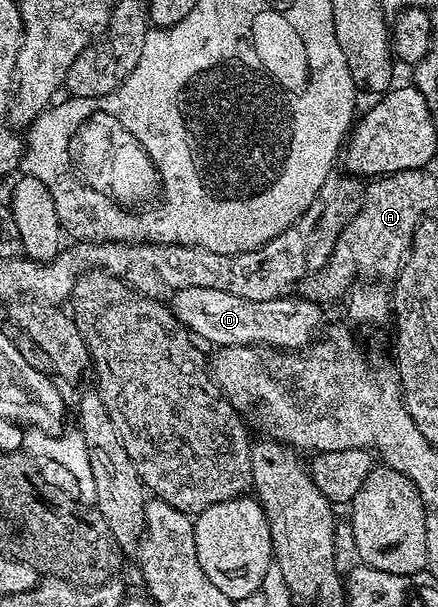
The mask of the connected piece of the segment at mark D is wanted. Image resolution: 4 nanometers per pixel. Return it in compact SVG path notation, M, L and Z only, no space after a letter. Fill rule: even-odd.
M199 287L175 291L168 306L191 336L197 337L203 344L214 343L215 348L261 345L285 349L290 353L301 352L315 342L314 334L317 333L318 326L322 323L323 311L323 308L313 299L283 297L272 301L248 301L244 297L236 297L232 293L224 293L220 289L200 289Z

